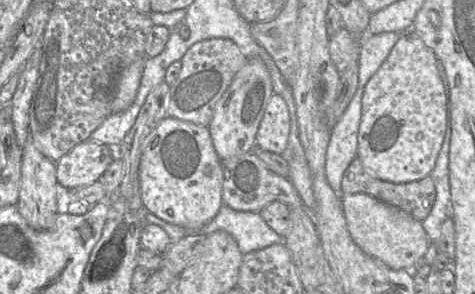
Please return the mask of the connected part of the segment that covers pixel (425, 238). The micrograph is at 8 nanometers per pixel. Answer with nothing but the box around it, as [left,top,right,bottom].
[341,193,432,270]

